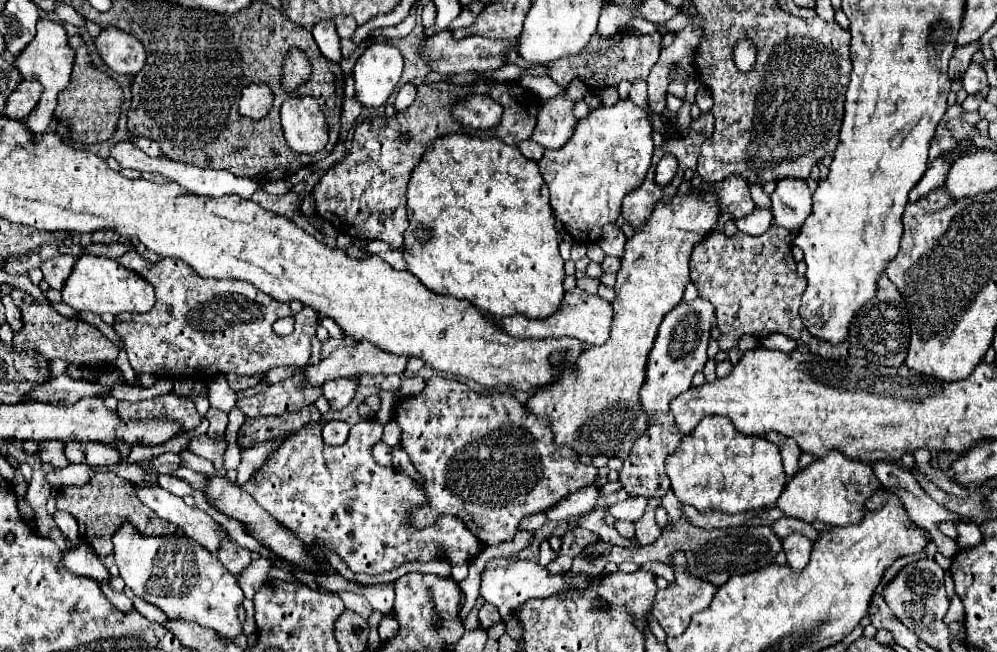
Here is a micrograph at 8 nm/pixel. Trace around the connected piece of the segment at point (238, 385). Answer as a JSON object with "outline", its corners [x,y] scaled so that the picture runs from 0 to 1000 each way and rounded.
{"outline":[[[228,572],[226,581],[228,581],[228,587],[230,587],[230,594],[232,594],[234,600],[244,600],[244,597],[256,594],[262,578],[260,578],[260,575],[256,575],[256,578],[240,578],[240,575],[236,575],[236,572]]]}

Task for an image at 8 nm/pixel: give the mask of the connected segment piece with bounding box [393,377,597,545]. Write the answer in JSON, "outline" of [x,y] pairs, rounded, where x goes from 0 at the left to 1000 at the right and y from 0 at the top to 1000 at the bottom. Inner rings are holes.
{"outline":[[[432,578],[418,609],[406,609],[398,618],[394,640],[404,658],[402,686],[410,695],[416,719],[426,732],[422,747],[426,750],[430,771],[412,787],[416,808],[426,808],[442,787],[450,787],[462,796],[482,833],[498,836],[517,824],[519,805],[527,790],[551,784],[569,759],[593,744],[599,732],[599,716],[585,713],[573,686],[557,683],[549,640],[543,643],[535,637],[515,609],[515,603],[496,600],[480,606],[466,587]]]}

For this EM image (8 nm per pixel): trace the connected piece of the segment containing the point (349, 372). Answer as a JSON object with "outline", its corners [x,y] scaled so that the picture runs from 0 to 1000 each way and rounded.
{"outline":[[[358,523],[354,529],[338,532],[328,551],[318,560],[308,560],[306,578],[312,590],[324,590],[332,581],[362,578],[362,575],[394,575],[404,572],[410,548],[384,541],[370,523]]]}

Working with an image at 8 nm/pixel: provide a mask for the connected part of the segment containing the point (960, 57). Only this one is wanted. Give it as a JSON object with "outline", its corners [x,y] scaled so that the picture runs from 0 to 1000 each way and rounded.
{"outline":[[[982,63],[980,66],[974,66],[974,69],[964,69],[964,72],[958,75],[958,81],[956,81],[954,94],[952,94],[952,118],[954,118],[954,124],[966,121],[966,112],[968,112],[968,106],[974,97],[976,81],[982,78],[982,75],[984,75],[984,66]]]}

